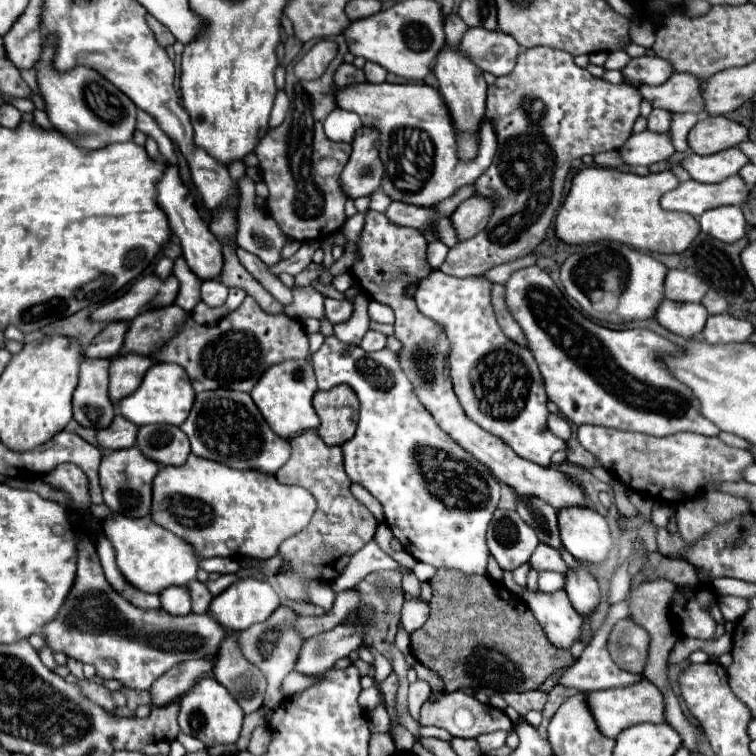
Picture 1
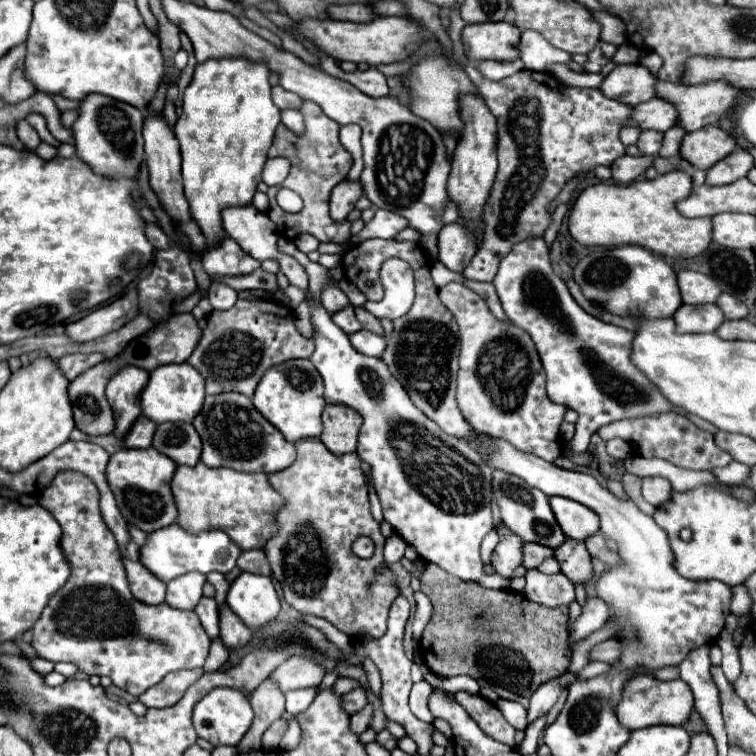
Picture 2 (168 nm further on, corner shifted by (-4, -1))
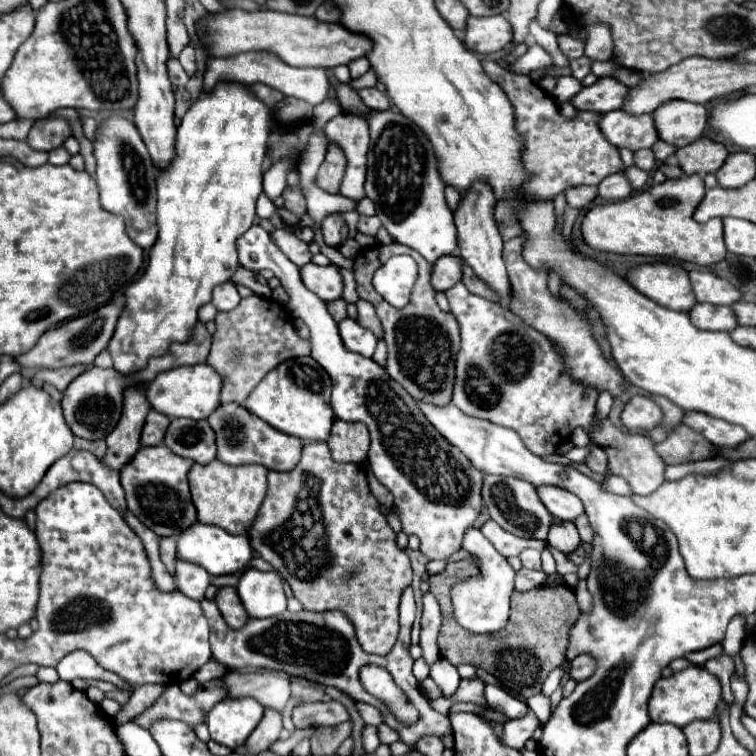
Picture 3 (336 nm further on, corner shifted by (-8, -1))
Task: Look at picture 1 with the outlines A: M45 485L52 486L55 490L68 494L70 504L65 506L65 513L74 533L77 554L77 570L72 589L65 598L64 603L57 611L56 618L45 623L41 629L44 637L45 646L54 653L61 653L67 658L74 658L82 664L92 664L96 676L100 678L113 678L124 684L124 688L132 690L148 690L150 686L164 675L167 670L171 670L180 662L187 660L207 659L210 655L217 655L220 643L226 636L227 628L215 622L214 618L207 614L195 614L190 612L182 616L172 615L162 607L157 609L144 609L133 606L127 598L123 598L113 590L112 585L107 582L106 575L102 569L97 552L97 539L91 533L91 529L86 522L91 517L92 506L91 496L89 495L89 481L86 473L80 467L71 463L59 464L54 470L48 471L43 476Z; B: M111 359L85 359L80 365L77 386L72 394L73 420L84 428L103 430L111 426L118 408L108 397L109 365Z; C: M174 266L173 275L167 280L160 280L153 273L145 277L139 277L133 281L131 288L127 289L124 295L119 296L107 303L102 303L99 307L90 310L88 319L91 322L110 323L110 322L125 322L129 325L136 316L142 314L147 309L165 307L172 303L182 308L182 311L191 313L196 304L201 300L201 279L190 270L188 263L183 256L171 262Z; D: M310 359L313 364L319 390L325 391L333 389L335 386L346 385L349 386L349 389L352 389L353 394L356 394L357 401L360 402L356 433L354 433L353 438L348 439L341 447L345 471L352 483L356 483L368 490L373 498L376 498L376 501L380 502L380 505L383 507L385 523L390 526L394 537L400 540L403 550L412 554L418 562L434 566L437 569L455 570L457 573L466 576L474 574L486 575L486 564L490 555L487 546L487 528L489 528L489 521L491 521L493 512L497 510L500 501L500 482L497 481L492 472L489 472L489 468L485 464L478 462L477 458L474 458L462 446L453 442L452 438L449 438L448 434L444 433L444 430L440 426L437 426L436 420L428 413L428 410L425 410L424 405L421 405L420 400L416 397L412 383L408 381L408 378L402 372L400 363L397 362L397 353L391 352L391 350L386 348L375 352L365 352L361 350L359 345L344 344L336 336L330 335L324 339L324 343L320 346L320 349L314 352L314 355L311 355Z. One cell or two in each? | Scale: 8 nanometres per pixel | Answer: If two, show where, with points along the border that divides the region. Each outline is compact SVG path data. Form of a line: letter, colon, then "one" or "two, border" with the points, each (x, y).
A: one
B: one
C: two, border (173, 274), (179, 284), (175, 295), (175, 302)
D: one

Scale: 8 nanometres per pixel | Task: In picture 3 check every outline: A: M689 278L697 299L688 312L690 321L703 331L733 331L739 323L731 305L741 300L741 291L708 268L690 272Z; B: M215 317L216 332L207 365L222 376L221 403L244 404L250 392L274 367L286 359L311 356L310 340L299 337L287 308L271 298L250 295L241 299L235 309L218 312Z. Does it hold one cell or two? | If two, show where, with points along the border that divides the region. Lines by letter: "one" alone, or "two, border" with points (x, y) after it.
A: two, border (696, 302), (713, 304), (730, 306)
B: one

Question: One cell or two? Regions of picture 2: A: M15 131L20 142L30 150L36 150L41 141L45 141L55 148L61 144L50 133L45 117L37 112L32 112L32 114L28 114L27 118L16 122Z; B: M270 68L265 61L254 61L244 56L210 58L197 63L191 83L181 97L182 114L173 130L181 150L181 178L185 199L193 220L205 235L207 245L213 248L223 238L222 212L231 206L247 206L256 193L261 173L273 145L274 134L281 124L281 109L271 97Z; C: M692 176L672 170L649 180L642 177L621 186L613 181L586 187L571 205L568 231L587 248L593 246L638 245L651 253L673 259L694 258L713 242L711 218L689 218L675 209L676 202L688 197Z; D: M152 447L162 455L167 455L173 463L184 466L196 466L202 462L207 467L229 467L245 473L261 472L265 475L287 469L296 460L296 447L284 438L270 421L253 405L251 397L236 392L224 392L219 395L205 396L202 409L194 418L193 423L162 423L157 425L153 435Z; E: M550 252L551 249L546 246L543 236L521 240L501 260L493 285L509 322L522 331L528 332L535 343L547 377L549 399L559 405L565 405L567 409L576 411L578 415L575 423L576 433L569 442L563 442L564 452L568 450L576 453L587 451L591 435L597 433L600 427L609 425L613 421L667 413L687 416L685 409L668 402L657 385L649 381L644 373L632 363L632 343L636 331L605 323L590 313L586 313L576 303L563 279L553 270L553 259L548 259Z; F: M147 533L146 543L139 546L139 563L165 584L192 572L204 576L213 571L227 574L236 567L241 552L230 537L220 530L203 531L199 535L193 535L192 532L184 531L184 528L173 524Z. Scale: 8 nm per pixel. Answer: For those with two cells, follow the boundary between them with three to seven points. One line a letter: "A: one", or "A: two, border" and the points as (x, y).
A: two, border (27, 118), (26, 121), (41, 140)
B: one
C: one
D: two, border (191, 423), (201, 442), (199, 461)
E: one
F: one

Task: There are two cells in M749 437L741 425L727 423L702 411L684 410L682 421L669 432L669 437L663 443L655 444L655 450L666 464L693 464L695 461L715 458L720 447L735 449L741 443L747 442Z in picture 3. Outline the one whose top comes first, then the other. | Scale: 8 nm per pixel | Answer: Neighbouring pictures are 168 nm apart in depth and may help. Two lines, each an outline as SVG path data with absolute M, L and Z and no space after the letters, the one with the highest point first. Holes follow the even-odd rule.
M686 411L682 417L682 424L691 427L696 433L700 433L712 445L735 449L741 443L747 442L750 437L741 425L733 425L722 419L707 415L702 411Z
M682 422L669 432L669 437L663 443L655 444L655 450L666 464L693 464L695 461L715 458L719 454L717 446Z

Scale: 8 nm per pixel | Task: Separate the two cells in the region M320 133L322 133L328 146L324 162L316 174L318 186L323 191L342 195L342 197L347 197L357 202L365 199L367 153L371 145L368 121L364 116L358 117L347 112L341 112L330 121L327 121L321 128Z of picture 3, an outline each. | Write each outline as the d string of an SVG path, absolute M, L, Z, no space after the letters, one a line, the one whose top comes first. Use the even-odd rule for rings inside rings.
M341 112L339 115L330 119L330 121L327 121L326 124L323 125L323 128L321 128L320 133L322 133L323 138L325 138L325 142L327 142L328 145L333 144L337 146L346 159L346 167L337 195L342 195L342 197L347 197L357 202L365 199L367 153L371 145L368 121L366 121L364 116L358 117L357 115L350 115L350 113L347 112Z
M335 145L327 146L324 162L316 174L316 183L323 191L337 194L346 167L346 159L342 151Z

